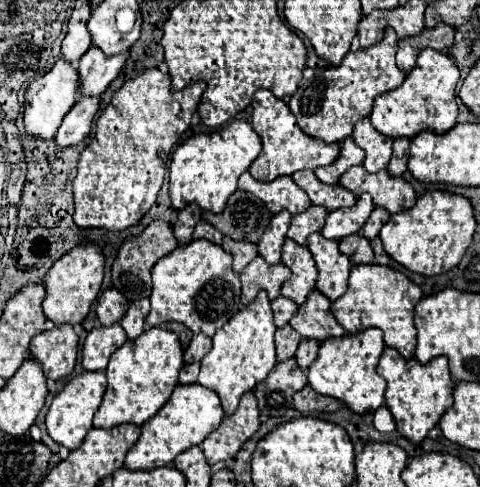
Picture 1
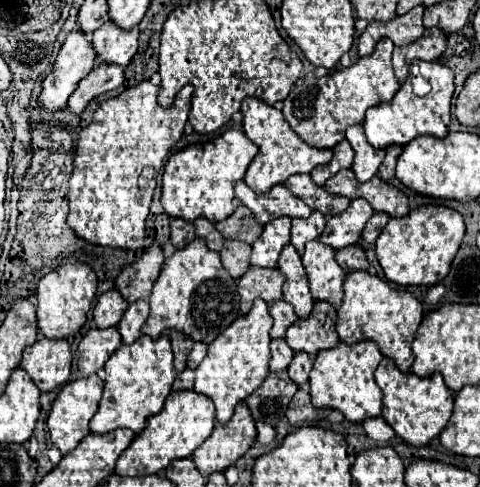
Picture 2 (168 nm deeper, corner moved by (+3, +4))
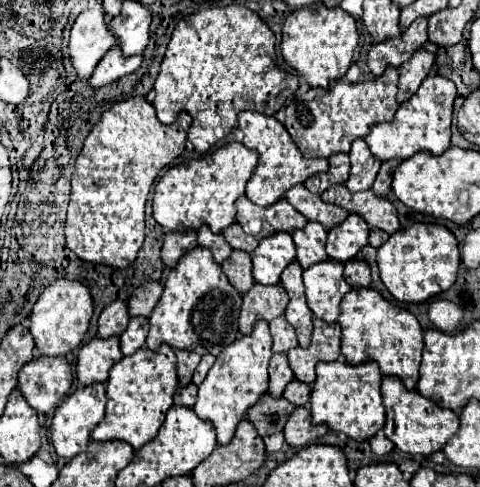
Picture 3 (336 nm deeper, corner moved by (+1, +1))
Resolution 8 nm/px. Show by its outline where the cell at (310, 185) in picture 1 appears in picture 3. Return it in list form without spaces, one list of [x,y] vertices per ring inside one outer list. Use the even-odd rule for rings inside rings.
[[[298,185],[298,187],[292,187],[288,193],[286,193],[286,201],[298,211],[302,213],[308,221],[316,221],[320,225],[324,225],[326,229],[332,229],[336,225],[340,225],[346,217],[348,217],[348,211],[338,207],[338,205],[328,205],[320,199],[320,195],[314,195],[310,193],[304,185]]]

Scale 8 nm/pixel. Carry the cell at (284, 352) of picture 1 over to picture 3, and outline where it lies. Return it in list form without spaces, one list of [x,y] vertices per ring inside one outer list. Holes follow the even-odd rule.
[[[272,355],[270,359],[270,387],[268,393],[272,397],[282,397],[284,387],[294,379],[292,369],[288,367],[286,355]]]

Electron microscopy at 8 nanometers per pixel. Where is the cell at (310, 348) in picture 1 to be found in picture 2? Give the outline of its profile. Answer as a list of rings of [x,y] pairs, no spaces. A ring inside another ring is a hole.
[[[296,352],[290,366],[288,366],[288,376],[296,382],[296,384],[302,384],[308,380],[308,374],[310,374],[310,368],[312,368],[312,362],[314,358],[312,356],[306,356],[306,352]]]

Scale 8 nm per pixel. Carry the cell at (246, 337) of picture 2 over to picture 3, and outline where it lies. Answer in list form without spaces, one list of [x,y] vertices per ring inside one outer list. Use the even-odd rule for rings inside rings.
[[[258,321],[252,335],[236,339],[228,345],[218,357],[212,369],[208,371],[204,383],[198,387],[198,401],[194,405],[194,413],[208,421],[220,445],[228,445],[238,423],[244,419],[246,411],[268,391],[268,361],[272,357],[272,337],[266,321]]]

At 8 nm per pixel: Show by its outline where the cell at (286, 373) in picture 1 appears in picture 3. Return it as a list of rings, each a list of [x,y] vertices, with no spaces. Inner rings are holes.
[[[268,393],[252,407],[248,409],[246,419],[256,427],[260,437],[268,437],[272,433],[280,433],[292,415],[294,407],[286,399],[272,399]]]

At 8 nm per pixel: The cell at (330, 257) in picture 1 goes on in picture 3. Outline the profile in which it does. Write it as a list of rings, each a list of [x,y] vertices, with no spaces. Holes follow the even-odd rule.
[[[334,259],[312,265],[304,271],[304,287],[306,301],[314,317],[326,323],[336,323],[340,315],[340,301],[350,289],[344,279],[344,265]]]

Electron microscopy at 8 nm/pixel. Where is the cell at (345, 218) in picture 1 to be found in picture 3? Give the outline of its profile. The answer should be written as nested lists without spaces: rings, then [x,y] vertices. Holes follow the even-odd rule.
[[[348,215],[344,223],[328,231],[328,241],[326,241],[328,257],[340,263],[356,259],[360,249],[368,243],[368,233],[370,229],[362,217]]]

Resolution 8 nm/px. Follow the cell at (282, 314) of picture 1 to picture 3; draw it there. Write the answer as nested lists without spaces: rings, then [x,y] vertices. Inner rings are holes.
[[[276,317],[276,319],[270,323],[270,335],[272,335],[272,339],[274,339],[272,353],[286,353],[288,349],[292,349],[292,347],[298,345],[294,327],[292,327],[284,317]]]

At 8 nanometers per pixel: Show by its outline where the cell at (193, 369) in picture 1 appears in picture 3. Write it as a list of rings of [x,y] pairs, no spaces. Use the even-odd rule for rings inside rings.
[[[190,383],[188,387],[180,387],[174,395],[174,405],[182,405],[182,407],[194,407],[196,403],[196,385]]]

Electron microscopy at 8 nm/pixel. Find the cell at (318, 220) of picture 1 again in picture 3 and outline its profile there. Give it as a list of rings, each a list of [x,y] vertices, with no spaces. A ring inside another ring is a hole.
[[[308,223],[304,229],[298,229],[292,233],[296,251],[298,251],[298,263],[302,269],[308,269],[310,265],[328,259],[324,251],[326,235],[328,231],[320,227],[320,223]]]

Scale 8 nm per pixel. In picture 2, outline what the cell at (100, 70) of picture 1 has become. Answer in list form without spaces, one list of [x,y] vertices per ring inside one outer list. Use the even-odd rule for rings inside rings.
[[[106,22],[92,34],[92,48],[102,64],[118,64],[126,68],[138,48],[138,26],[124,32],[116,24]]]

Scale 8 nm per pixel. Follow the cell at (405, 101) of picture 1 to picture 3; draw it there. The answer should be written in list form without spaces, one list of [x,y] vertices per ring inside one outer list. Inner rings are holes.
[[[434,75],[426,77],[420,89],[412,95],[410,101],[402,103],[396,111],[394,121],[378,123],[372,127],[366,143],[372,155],[380,161],[388,159],[408,159],[420,151],[428,151],[432,155],[442,155],[450,147],[450,127],[452,127],[452,107],[456,99],[456,87],[450,79]]]

